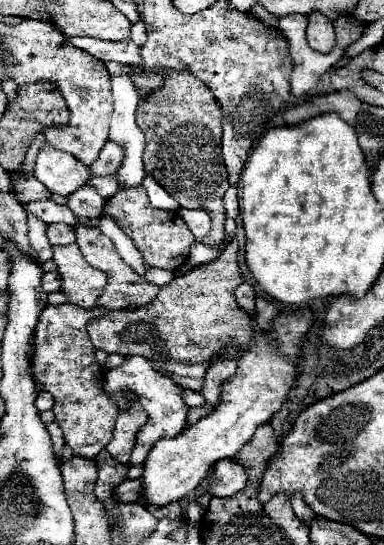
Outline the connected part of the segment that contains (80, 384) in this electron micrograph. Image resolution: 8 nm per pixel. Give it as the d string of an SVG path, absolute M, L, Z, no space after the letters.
M47 305L35 327L33 373L37 385L53 395L55 421L61 425L65 441L73 453L85 459L97 457L97 453L107 447L113 437L113 425L119 413L117 405L111 403L103 389L103 369L97 363L96 349L85 330L89 321L101 318L105 313L106 310L100 307L85 310L77 305Z

